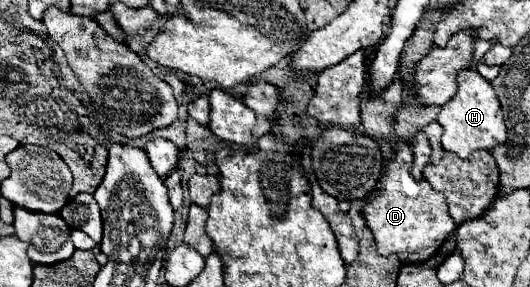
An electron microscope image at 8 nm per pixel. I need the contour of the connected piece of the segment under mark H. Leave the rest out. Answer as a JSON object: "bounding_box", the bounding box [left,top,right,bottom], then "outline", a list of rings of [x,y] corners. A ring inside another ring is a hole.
{"bounding_box":[437,68,507,158],"outline":[[[473,68],[459,72],[457,82],[459,92],[447,104],[443,104],[437,116],[437,122],[445,130],[441,138],[443,148],[447,152],[455,152],[461,158],[469,158],[475,150],[491,150],[503,144],[503,140],[507,140],[507,126],[493,86]]]}

